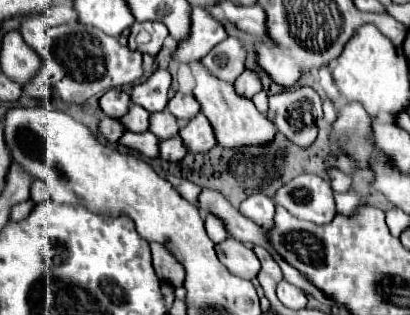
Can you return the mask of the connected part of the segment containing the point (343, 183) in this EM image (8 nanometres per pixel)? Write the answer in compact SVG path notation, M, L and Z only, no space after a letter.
M329 169L327 175L331 179L333 191L345 191L345 189L349 189L349 177L345 173L341 173L339 169Z

